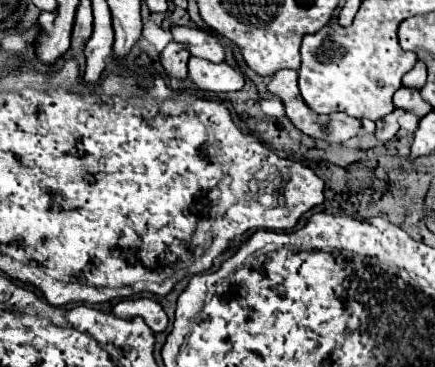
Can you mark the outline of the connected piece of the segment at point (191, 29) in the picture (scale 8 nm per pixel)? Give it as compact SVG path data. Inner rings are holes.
M172 26L172 34L176 42L186 42L190 48L192 56L206 58L210 62L222 62L224 60L224 46L220 40L198 26Z

